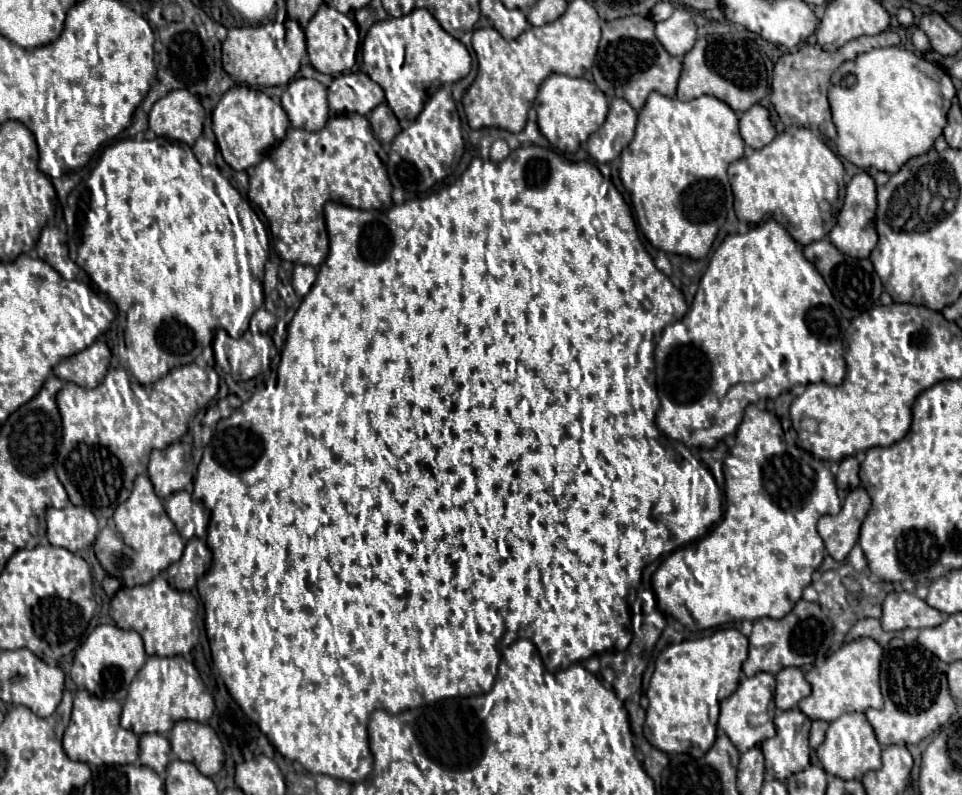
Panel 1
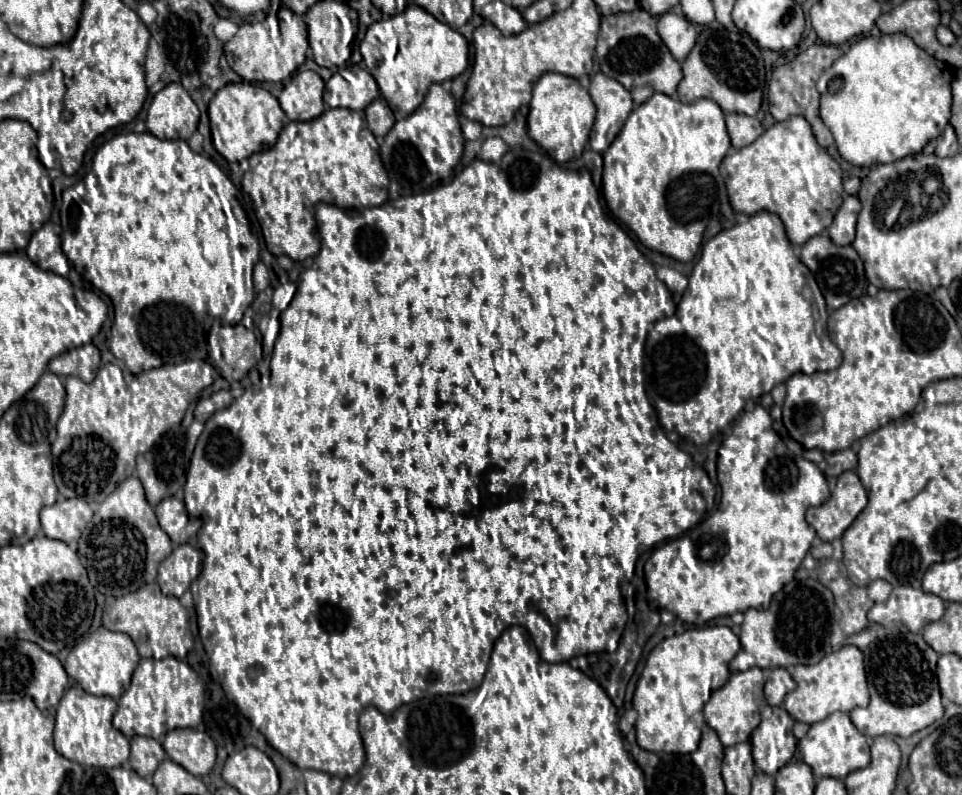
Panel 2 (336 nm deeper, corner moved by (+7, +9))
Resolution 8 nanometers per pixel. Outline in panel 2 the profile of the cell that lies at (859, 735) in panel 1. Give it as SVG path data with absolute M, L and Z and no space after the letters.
M831 713L827 719L813 723L811 729L807 731L807 735L797 743L803 761L813 769L813 775L817 779L821 777L835 777L835 779L843 779L847 777L851 771L855 769L863 769L869 765L871 755L869 755L869 743L867 737L863 733L859 733L855 729L855 725L851 723L847 713Z

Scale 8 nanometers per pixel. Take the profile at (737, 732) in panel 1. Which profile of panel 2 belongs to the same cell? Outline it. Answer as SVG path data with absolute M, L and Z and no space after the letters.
M751 667L743 673L733 673L729 681L711 693L711 699L705 703L703 715L705 723L713 727L725 747L737 745L741 741L749 741L751 731L759 725L759 705L763 703L763 685L765 685L765 675L759 667Z

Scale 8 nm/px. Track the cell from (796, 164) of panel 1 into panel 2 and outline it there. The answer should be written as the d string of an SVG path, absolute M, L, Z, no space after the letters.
M793 115L787 121L773 123L757 141L727 155L720 165L720 171L725 171L725 185L731 207L747 215L753 215L757 211L775 213L783 221L787 237L793 245L803 245L807 239L825 231L843 203L843 171L839 163L823 147L817 145L809 123L801 115Z

